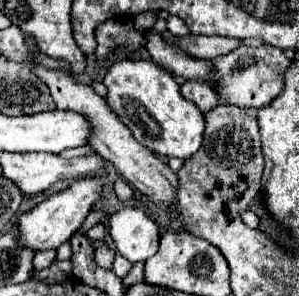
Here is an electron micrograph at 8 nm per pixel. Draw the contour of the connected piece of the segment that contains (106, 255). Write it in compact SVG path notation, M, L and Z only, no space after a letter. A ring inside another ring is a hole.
M104 244L96 248L96 262L98 262L98 266L102 266L102 268L106 268L106 270L112 270L114 256L116 256L116 252L114 252L112 248L104 246Z

